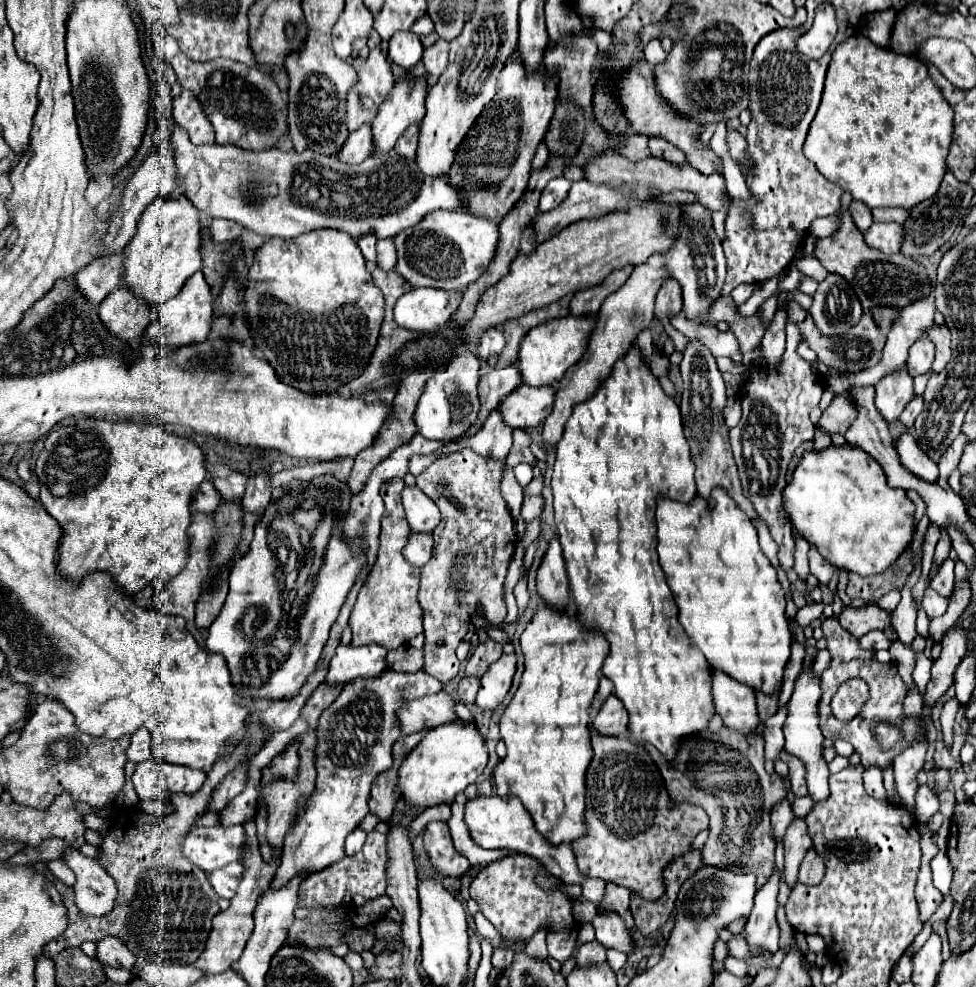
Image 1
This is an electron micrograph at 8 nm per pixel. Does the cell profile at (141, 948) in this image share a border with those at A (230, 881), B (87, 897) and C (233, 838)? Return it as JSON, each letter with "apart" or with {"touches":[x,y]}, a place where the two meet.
{"A":{"touches":[212,886]},"B":{"touches":[114,899]},"C":{"touches":[188,859]}}

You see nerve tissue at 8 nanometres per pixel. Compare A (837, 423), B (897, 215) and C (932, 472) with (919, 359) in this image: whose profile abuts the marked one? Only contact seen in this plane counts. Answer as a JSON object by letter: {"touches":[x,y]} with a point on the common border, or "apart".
{"A":"apart","B":"apart","C":"apart"}

